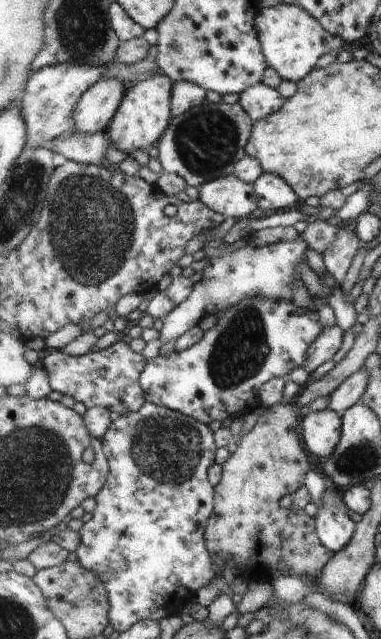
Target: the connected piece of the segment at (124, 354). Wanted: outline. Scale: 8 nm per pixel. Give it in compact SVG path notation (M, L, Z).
M126 338L88 355L70 356L61 349L54 349L44 356L45 369L52 378L54 390L63 395L73 396L88 408L105 407L120 416L140 411L148 402L142 385L142 375L148 367L148 362L147 358L136 351Z

